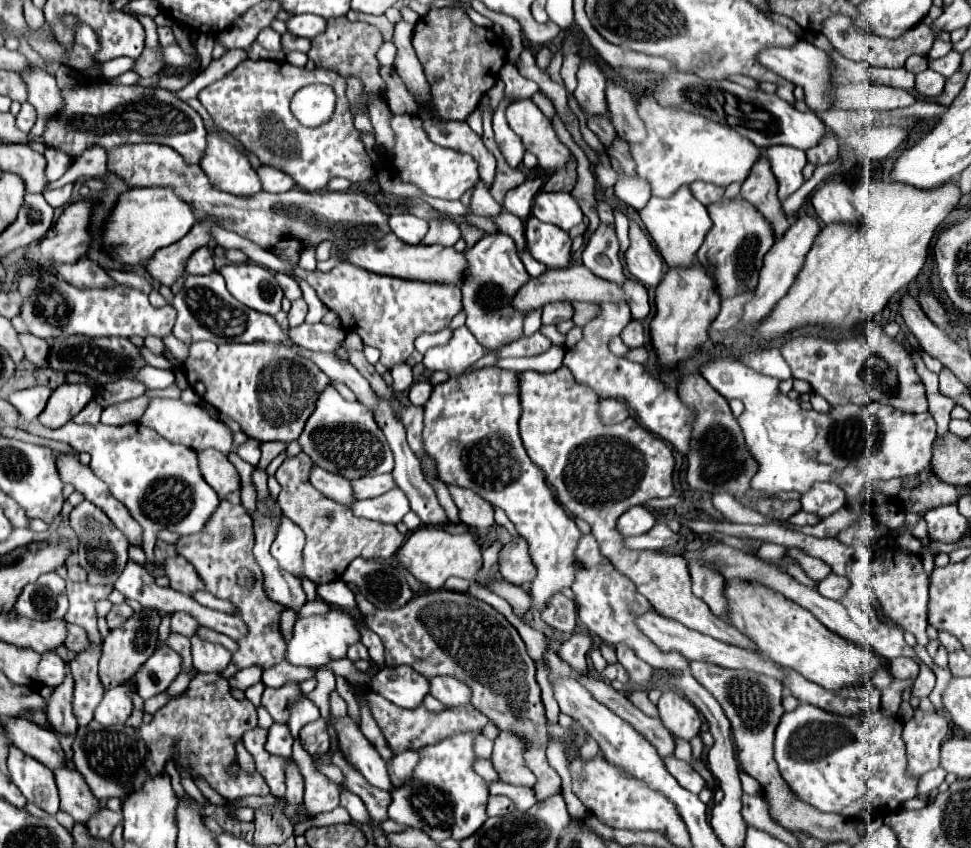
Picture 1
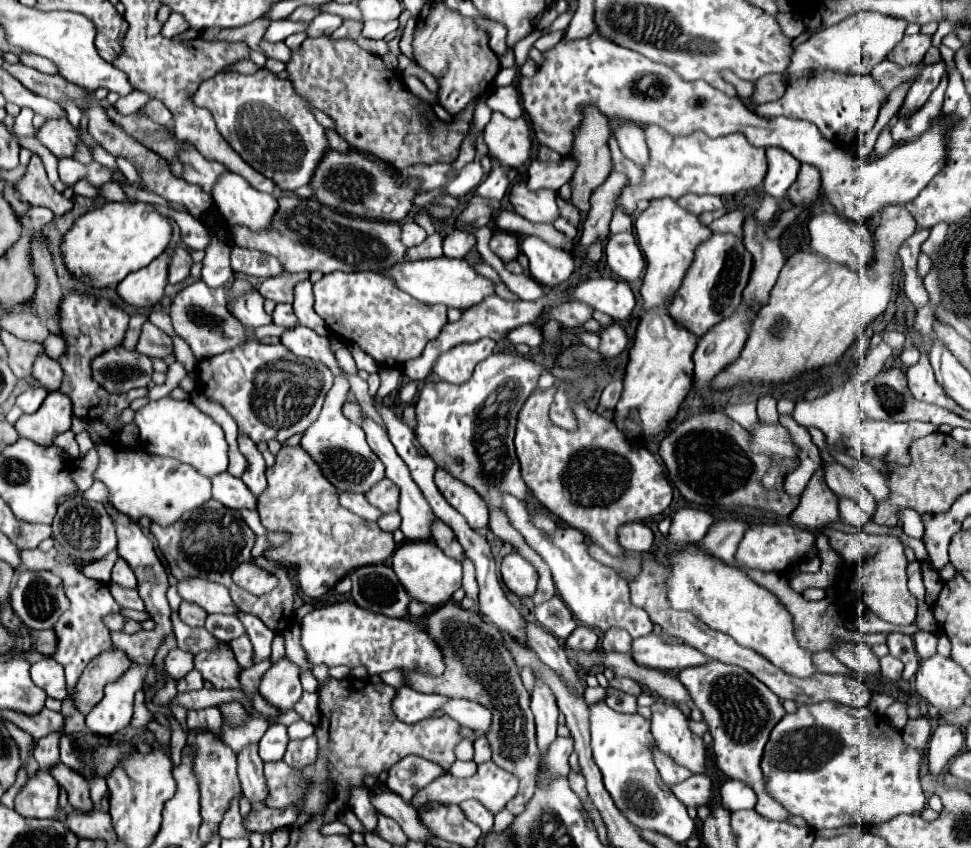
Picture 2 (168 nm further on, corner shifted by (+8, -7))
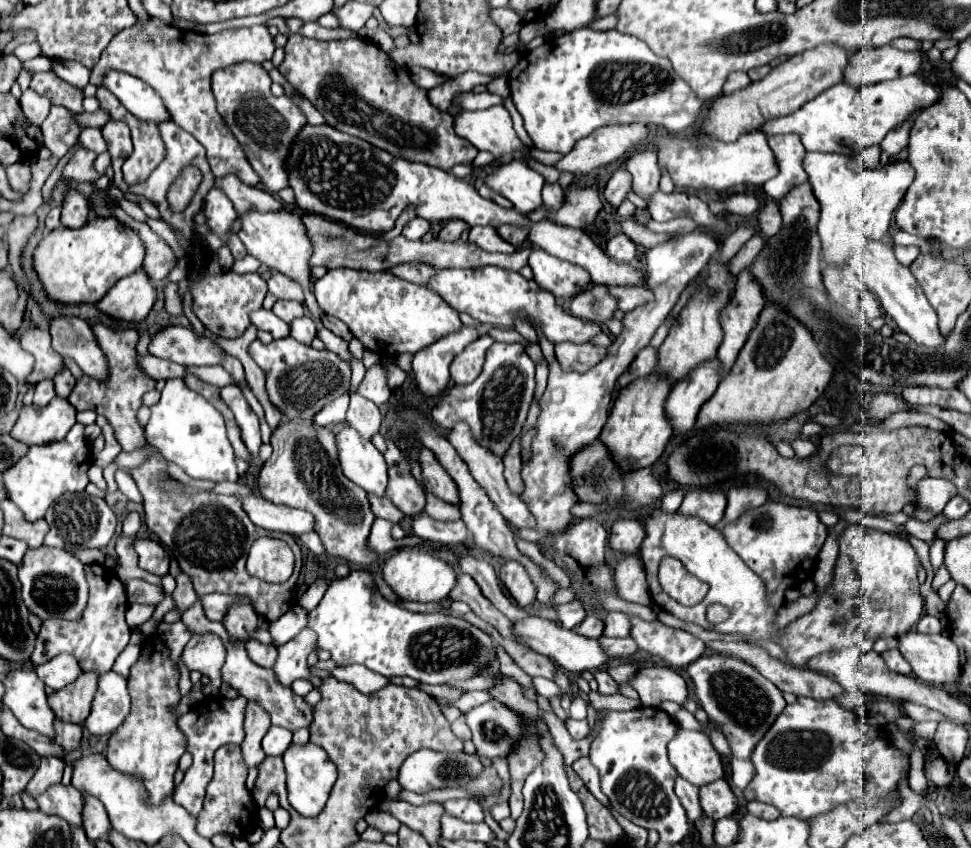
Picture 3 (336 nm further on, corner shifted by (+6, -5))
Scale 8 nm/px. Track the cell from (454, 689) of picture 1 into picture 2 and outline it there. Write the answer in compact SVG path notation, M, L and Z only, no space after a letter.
M450 699L442 709L454 721L472 729L478 735L486 735L488 729L490 729L492 713L490 713L490 709L482 707L480 703L474 703L474 701L468 701L468 699Z

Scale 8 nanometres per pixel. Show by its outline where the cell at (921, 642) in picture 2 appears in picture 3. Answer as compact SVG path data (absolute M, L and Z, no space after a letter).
M922 615L922 619L918 621L916 625L916 631L918 633L926 633L926 635L934 635L934 633L940 633L940 621L932 615Z

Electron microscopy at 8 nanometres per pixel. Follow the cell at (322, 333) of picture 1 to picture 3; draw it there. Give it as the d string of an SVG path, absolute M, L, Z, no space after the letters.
M304 315L300 319L294 319L290 323L290 337L300 341L300 343L304 343L304 345L312 343L312 339L316 337L316 331L318 331L316 323L308 315Z

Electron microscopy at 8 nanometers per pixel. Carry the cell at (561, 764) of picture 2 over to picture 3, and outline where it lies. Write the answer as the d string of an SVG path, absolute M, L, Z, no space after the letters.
M572 717L566 719L566 729L572 735L572 739L584 739L588 735L588 731L590 731L586 719L584 721L574 721Z

